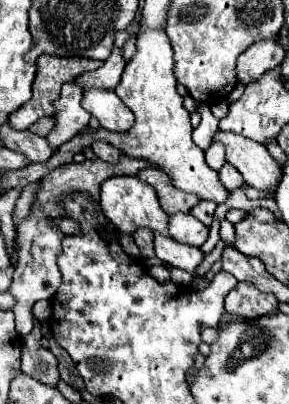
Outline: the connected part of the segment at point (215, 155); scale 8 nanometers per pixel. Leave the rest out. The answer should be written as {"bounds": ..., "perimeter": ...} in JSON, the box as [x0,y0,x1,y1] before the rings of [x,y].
{"bounds":[206,142,224,170],"perimeter":[[[212,142],[212,146],[206,150],[206,164],[214,170],[220,170],[224,162],[224,146],[220,142]]]}

